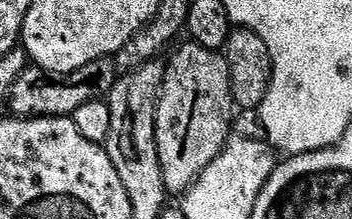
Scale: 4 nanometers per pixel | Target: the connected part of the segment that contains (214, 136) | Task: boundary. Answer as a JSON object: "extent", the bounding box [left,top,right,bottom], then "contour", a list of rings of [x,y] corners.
{"extent":[156,41,231,193],"contour":[[[189,41],[186,44],[186,47],[181,47],[174,53],[173,60],[168,60],[165,81],[161,84],[161,94],[157,97],[156,145],[163,181],[169,193],[188,191],[190,185],[200,177],[201,171],[211,165],[213,158],[225,148],[231,135],[229,119],[225,116],[225,110],[231,107],[228,61],[224,54],[209,51],[195,42]]]}

